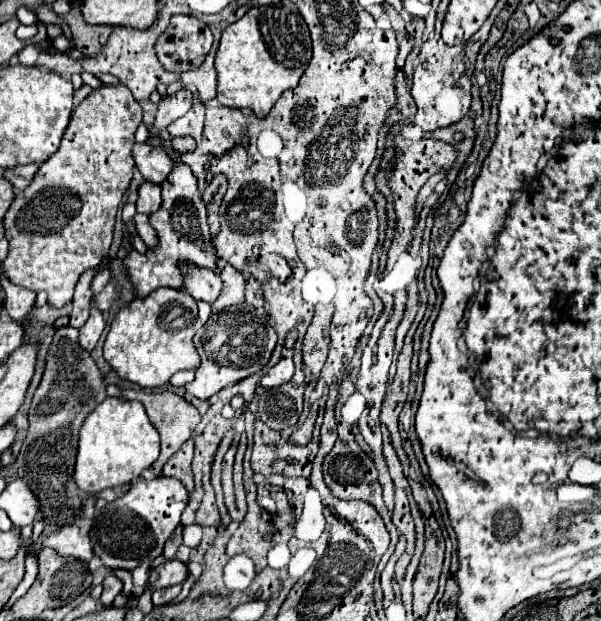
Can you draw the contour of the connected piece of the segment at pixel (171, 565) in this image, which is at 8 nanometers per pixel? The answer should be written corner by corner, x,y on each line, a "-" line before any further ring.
165,560
159,566
151,568
149,572
149,584
153,590
181,584
185,578
187,578
187,566
179,560

